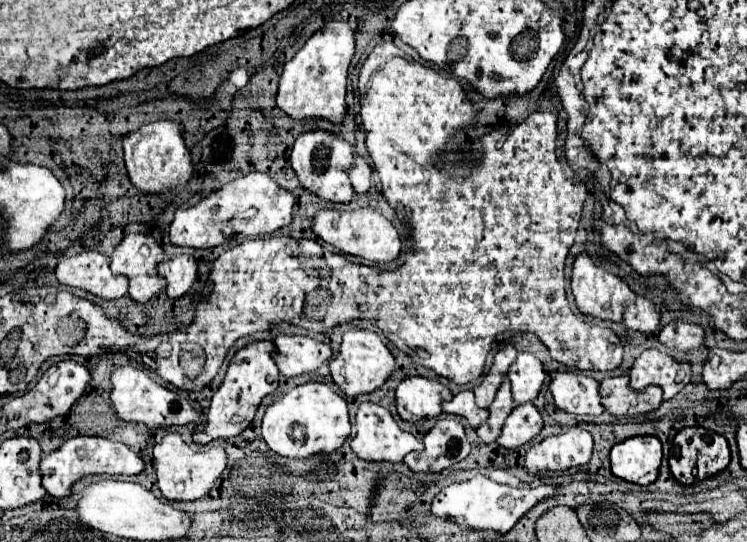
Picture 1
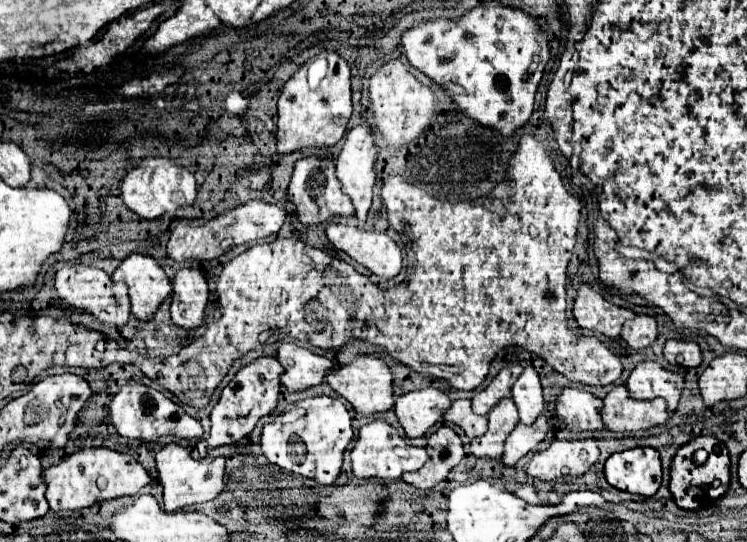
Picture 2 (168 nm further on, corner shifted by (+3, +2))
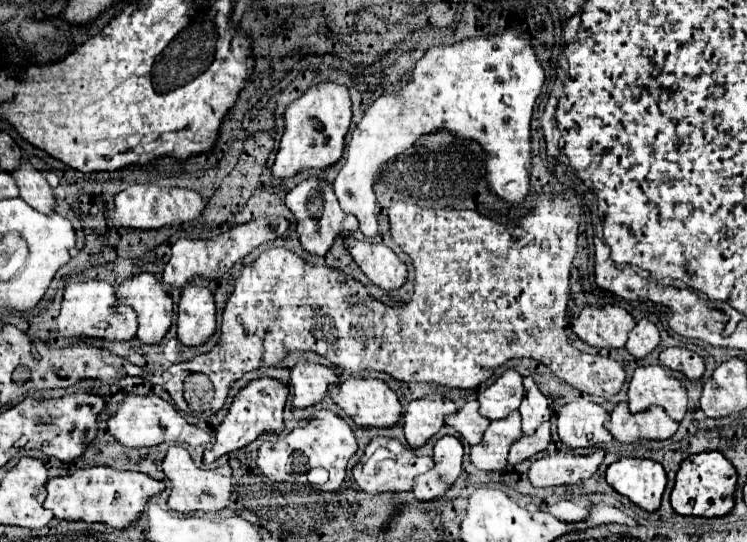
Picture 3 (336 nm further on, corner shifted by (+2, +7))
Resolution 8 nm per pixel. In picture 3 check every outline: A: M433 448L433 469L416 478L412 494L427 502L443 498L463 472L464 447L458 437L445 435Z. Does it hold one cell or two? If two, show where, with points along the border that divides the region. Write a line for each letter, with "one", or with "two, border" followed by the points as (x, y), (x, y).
A: one

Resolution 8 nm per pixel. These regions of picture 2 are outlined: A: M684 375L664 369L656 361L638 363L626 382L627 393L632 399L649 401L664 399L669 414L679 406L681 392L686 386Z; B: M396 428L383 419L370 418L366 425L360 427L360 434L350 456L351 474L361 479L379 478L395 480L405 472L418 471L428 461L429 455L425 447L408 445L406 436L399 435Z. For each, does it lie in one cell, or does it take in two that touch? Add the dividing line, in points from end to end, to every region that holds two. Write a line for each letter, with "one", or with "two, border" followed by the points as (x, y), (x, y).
A: one
B: one

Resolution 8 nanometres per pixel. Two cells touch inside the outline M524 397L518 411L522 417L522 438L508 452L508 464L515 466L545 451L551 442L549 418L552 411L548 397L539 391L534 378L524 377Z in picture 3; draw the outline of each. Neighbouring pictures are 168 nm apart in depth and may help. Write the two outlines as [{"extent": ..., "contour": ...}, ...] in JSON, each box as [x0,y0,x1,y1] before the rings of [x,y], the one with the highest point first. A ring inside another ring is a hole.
[{"extent":[518,377,552,435],"contour":[[[524,377],[523,385],[524,397],[518,411],[522,417],[523,435],[531,435],[537,431],[538,426],[541,426],[543,422],[550,420],[552,414],[551,402],[548,397],[539,391],[534,378]]]},{"extent":[508,421,551,466],"contour":[[[549,421],[538,426],[537,431],[531,435],[523,435],[512,446],[508,452],[508,464],[515,466],[521,462],[536,457],[536,454],[545,451],[551,442],[551,431]]]}]

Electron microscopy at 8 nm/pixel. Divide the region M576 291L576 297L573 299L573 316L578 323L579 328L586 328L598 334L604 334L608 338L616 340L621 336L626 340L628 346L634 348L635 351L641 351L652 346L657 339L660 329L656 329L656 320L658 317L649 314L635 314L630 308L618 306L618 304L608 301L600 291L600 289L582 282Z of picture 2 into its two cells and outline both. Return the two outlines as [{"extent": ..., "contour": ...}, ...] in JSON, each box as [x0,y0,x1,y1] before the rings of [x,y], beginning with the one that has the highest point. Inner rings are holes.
[{"extent":[573,282,635,340],"contour":[[[582,282],[573,299],[573,316],[579,328],[586,328],[616,340],[627,319],[635,318],[630,308],[608,301],[600,289]]]},{"extent":[621,314,660,351],"contour":[[[635,314],[635,318],[627,319],[621,329],[621,338],[635,351],[641,351],[652,346],[660,329],[656,329],[658,317],[649,314]]]}]

